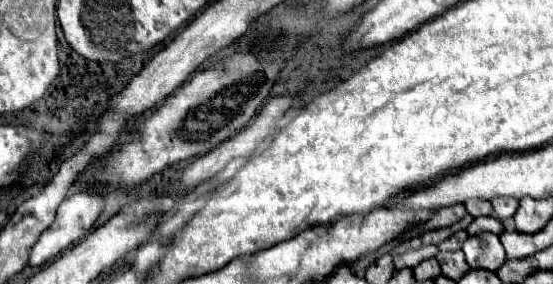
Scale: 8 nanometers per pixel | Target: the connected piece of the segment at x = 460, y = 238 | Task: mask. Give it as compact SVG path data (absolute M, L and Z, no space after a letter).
M458 232L458 234L454 234L452 238L448 238L446 242L442 242L442 244L438 246L438 250L442 250L442 252L454 252L454 250L460 250L460 246L464 244L466 238L468 238L466 232Z

